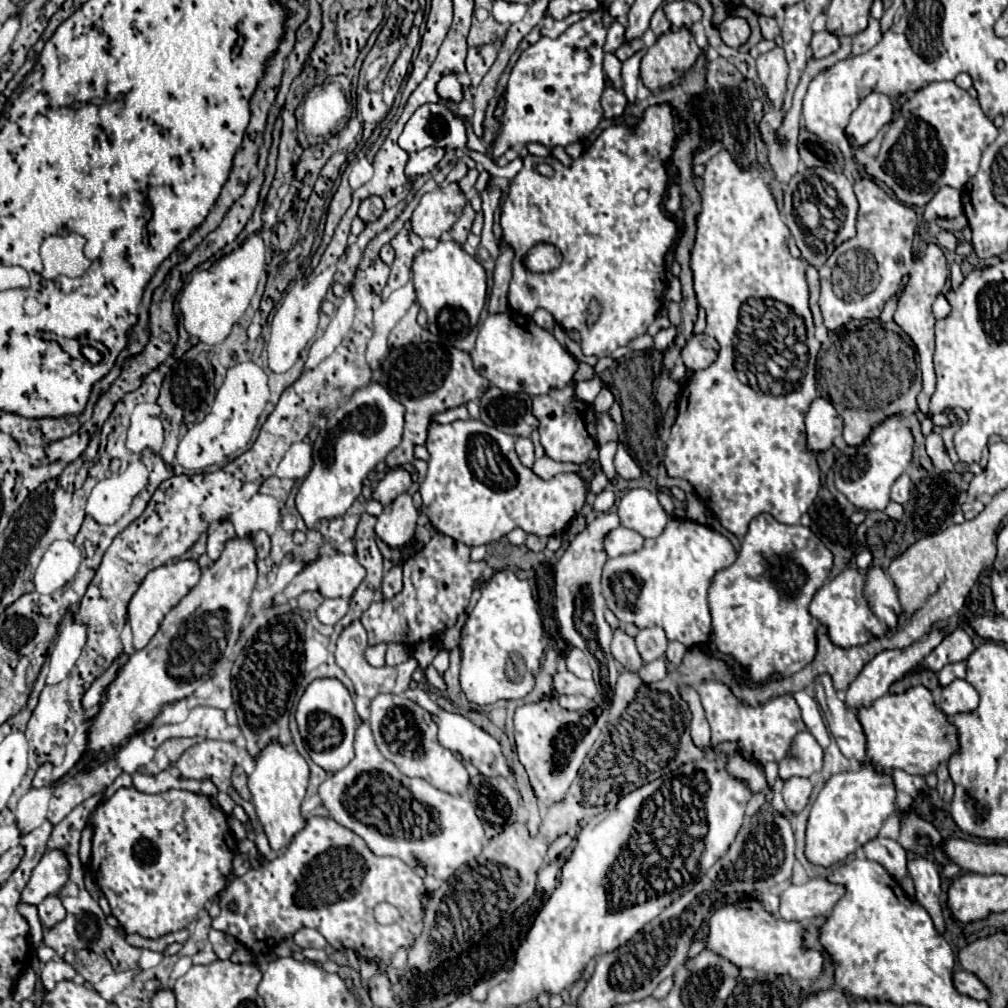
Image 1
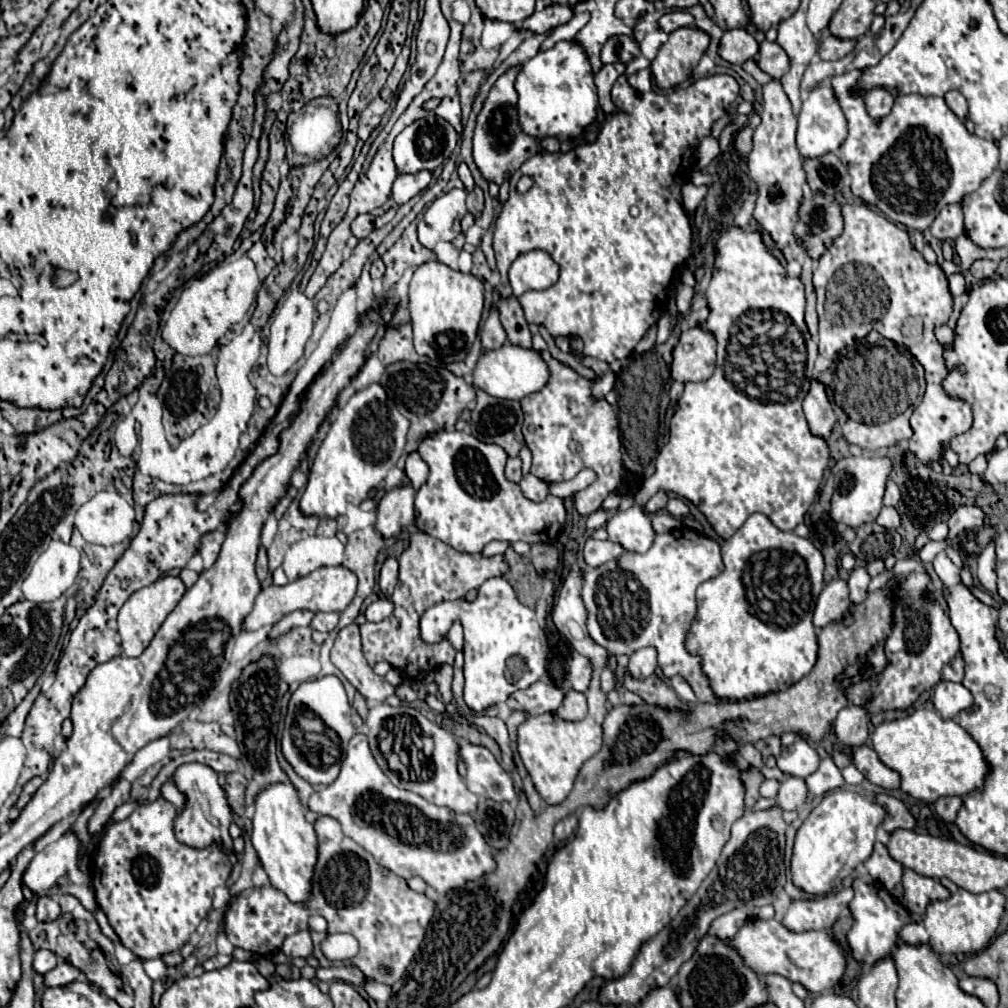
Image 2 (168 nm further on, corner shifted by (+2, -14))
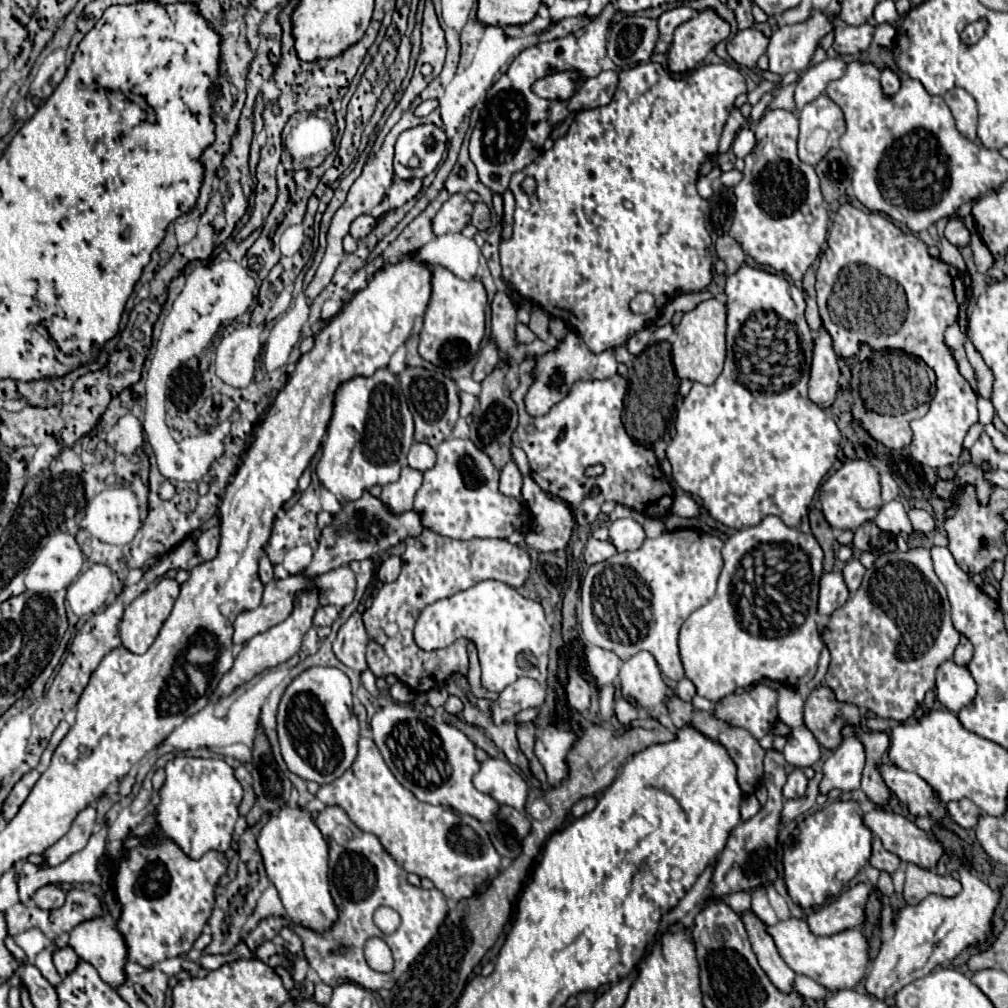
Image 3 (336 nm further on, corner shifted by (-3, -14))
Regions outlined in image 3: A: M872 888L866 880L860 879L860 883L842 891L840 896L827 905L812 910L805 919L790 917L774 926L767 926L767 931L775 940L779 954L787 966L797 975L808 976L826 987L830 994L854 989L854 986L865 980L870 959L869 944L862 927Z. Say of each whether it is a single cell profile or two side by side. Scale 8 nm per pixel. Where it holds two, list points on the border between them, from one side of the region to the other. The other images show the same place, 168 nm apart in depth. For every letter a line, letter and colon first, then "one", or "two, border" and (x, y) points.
A: two, border (805, 919), (807, 925), (818, 935), (832, 935), (849, 927), (856, 926), (861, 928)

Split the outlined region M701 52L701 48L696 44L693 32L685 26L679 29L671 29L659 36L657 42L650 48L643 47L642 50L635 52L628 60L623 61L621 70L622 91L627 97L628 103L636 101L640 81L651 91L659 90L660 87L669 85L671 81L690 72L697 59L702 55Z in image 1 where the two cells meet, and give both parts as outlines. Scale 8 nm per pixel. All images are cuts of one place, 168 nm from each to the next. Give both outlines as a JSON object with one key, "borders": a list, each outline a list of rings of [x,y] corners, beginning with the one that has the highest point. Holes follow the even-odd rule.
{"borders":[[[[683,26],[679,29],[671,29],[657,38],[657,42],[646,52],[640,62],[640,81],[651,91],[659,90],[660,87],[669,85],[671,81],[686,75],[694,68],[697,59],[702,55],[701,48],[696,44],[693,32]]],[[[646,47],[639,50],[624,60],[623,68],[621,70],[622,76],[622,91],[627,97],[628,103],[633,103],[637,99],[637,88],[640,83],[640,62],[646,52]]]]}

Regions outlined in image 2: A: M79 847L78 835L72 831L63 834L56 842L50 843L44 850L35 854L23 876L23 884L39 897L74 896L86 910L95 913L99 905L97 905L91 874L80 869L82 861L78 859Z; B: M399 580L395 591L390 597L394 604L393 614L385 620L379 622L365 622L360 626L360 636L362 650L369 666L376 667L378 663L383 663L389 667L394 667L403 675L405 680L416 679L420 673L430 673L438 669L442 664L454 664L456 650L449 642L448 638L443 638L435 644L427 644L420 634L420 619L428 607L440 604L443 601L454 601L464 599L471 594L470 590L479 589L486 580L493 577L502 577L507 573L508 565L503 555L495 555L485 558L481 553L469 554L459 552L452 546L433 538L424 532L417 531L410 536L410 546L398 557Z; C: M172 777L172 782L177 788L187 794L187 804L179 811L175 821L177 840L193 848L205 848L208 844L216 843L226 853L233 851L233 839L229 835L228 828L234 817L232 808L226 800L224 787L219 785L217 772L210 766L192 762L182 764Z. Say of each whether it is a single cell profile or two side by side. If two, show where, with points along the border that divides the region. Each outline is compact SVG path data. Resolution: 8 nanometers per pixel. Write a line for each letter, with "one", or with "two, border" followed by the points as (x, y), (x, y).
A: one
B: one
C: one

